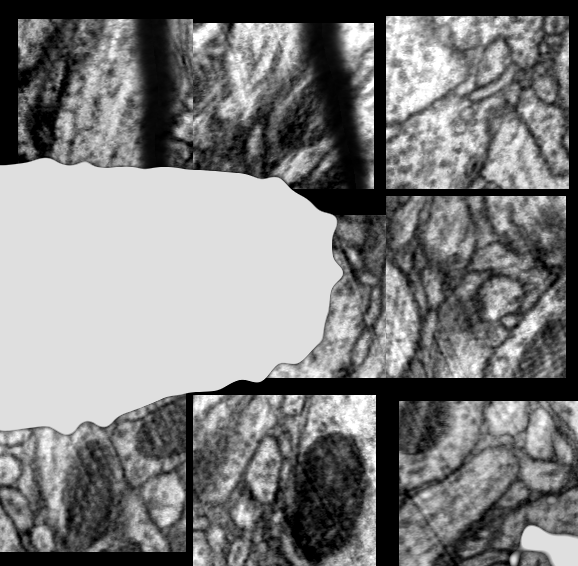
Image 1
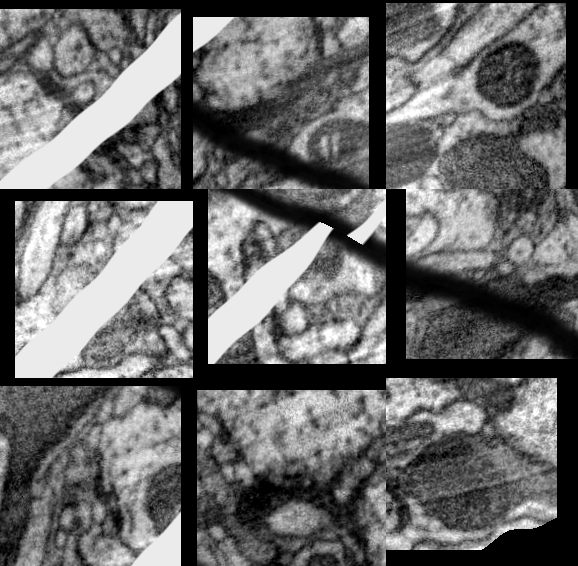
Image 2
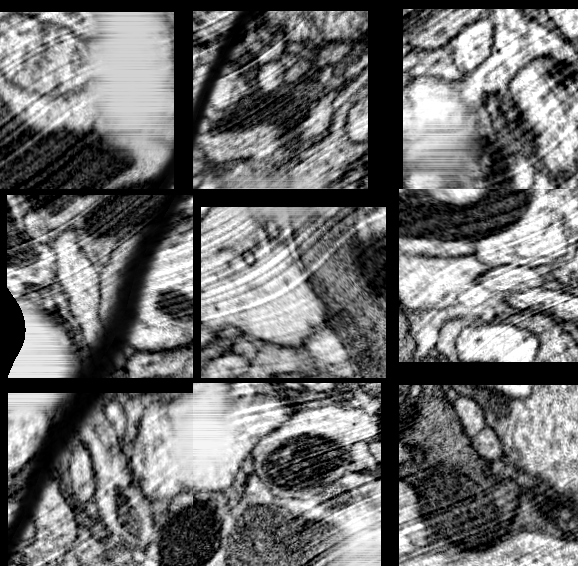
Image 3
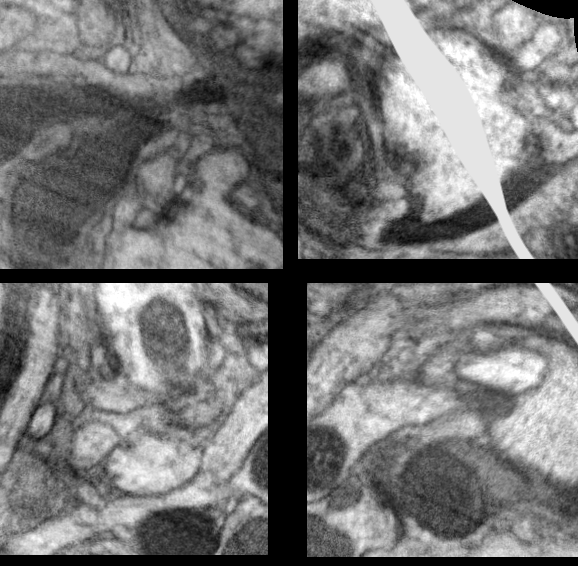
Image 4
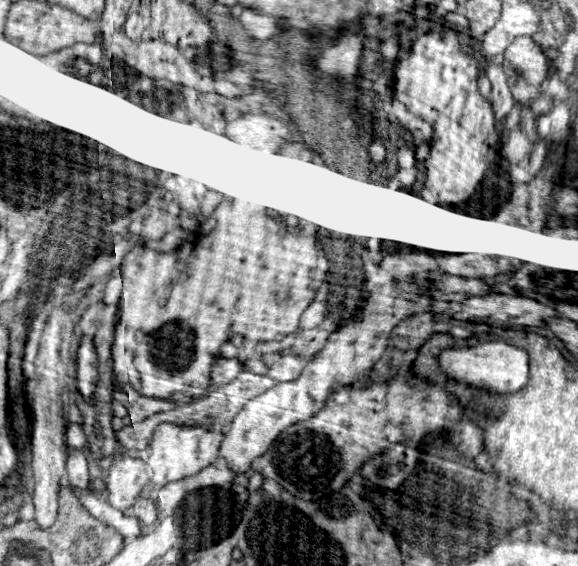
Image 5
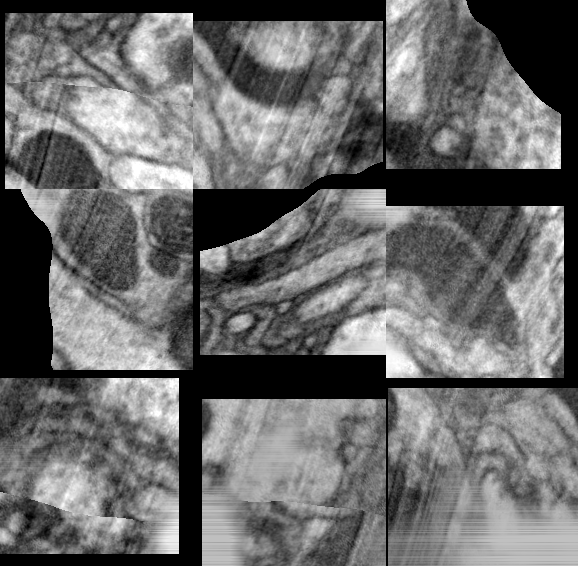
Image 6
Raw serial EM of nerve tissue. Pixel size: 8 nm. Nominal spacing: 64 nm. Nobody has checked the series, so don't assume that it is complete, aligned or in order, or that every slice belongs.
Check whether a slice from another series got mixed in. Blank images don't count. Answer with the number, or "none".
1

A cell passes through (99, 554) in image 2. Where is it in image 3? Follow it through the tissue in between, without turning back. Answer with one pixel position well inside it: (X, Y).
(146, 365)

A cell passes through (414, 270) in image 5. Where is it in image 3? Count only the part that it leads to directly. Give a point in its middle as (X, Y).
(430, 246)

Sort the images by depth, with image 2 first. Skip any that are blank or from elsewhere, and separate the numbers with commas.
2, 4, 5, 6, 3

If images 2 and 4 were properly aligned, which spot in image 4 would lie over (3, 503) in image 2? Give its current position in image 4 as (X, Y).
(5, 342)

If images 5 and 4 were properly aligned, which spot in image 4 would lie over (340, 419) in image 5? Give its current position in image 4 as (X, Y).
(346, 410)

